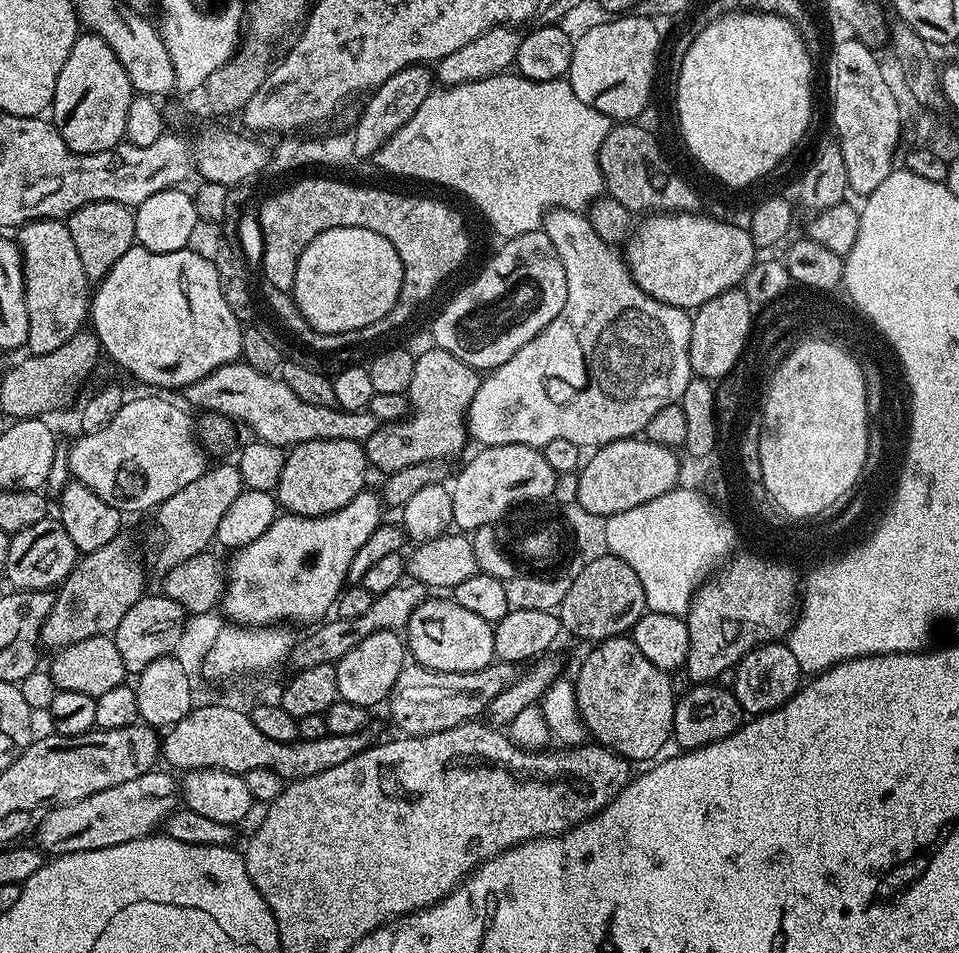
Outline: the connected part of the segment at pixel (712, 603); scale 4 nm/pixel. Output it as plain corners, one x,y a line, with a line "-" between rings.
737,560
727,577
721,577
718,586
705,588
703,585
692,595
692,601
686,613
688,629
690,630
690,654
686,665
689,681
692,684
706,684
719,681
722,670
736,668
739,661
756,645
768,641
779,641
787,637
792,625
798,619
798,613
792,608
795,580
784,568
772,568
761,564
759,560

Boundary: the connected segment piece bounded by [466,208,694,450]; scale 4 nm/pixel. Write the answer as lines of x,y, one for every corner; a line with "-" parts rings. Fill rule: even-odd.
550,208
544,213
542,230
546,238
554,245
554,250
558,250
558,258
562,258
562,270
566,270
566,302
562,306
562,314
546,326
522,350
518,350
502,366
491,369
481,379
478,386
478,394
470,402
466,413
466,427
469,437
473,441
477,440
477,445
489,448
490,446
510,446
511,444
525,444
531,448
543,449
546,442
554,442
554,438
566,438
566,442
574,442
582,450
595,450
604,444
609,444
615,440
626,440
643,433
645,426
662,410
662,406
679,404
682,394
686,394
686,386
694,378
692,367
690,366
690,332
692,330
692,316
683,308
662,302
658,298
648,296
647,293
637,286
636,280
629,270
625,257
616,253
617,249
598,238
594,226
590,226
587,215
583,211
571,212
569,208

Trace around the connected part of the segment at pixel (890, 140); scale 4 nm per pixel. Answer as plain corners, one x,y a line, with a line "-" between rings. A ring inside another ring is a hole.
849,38
849,40
840,40
832,48
832,57
828,60
828,88
832,91
832,124
836,127
834,136
839,140
842,148
843,161
846,162
846,178
848,179
848,187
854,193
857,192
860,198
867,198
874,190
878,190
878,186
882,186
882,182
886,182
886,178
894,171
895,162
898,160
898,152
896,156
896,147
900,144
900,104
896,101
896,96
892,93
892,88
888,85
888,80
884,77
884,72
880,69
880,64
876,61
876,56
871,47
863,44
861,40

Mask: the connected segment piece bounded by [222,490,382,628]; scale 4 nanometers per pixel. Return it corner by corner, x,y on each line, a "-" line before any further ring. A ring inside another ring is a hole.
365,490
346,502
342,510
325,516
277,515
262,538
254,538
250,546
235,549
232,561
227,561
222,597
227,619
249,628
292,622
288,620
323,621
345,587
354,554
380,528
380,508
381,497

